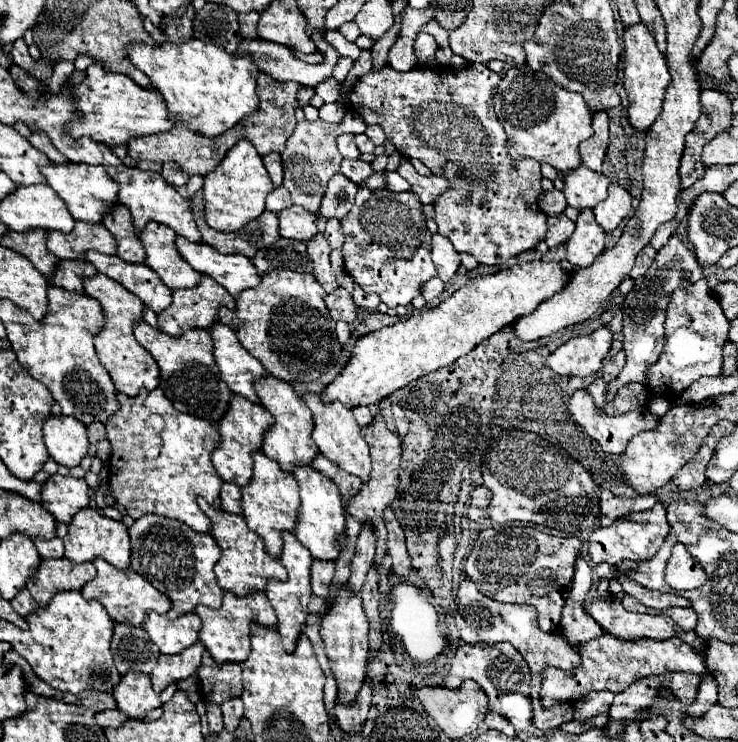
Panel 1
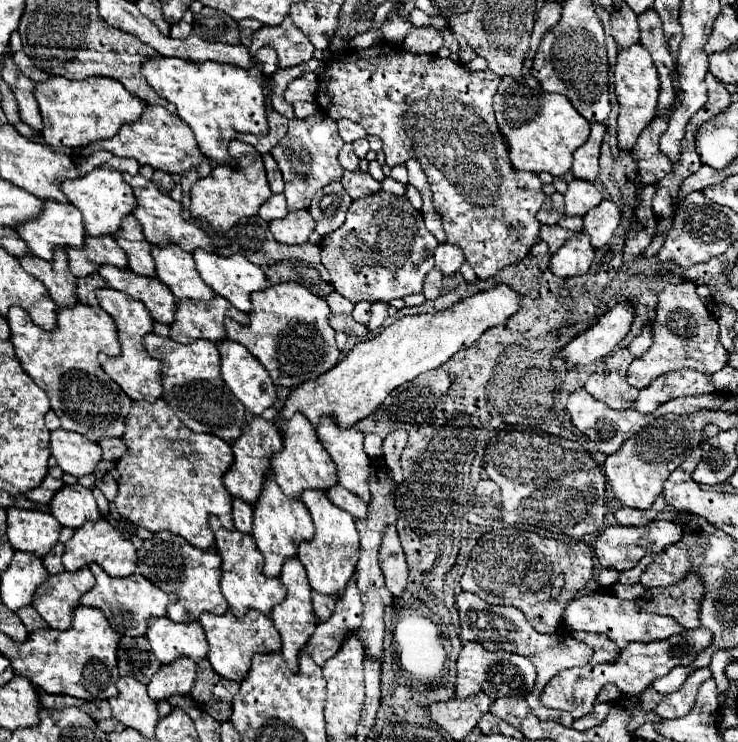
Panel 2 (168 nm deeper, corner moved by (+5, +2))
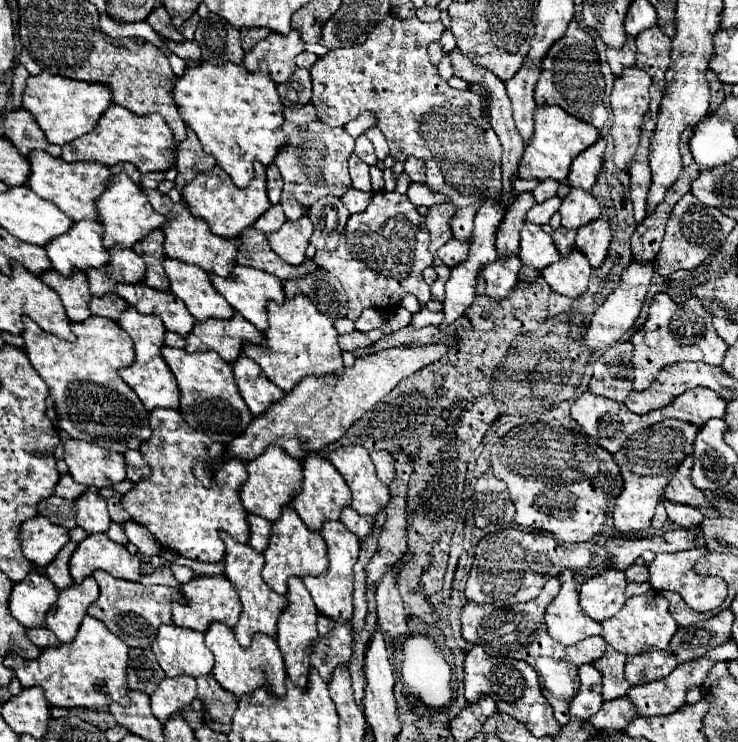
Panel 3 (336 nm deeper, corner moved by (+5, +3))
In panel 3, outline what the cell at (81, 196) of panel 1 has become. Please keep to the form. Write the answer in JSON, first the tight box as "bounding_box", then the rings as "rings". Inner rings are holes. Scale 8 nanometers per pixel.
{"bounding_box":[96,174,166,248],"rings":[[[126,174],[112,176],[110,188],[98,198],[96,206],[98,206],[100,222],[106,228],[106,238],[102,240],[102,242],[106,242],[106,248],[114,248],[114,246],[132,248],[136,242],[146,238],[152,230],[160,230],[166,224],[166,216],[152,210],[142,188],[138,184],[134,184]]]}

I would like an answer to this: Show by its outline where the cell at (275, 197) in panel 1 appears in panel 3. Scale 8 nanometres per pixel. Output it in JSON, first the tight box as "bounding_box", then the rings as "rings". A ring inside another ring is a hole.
{"bounding_box":[254,204,286,234],"rings":[[[276,204],[276,206],[272,206],[266,214],[262,214],[262,216],[254,222],[254,228],[256,228],[256,230],[262,230],[264,234],[272,234],[272,232],[276,232],[284,222],[286,222],[286,216],[282,214],[282,206]]]}

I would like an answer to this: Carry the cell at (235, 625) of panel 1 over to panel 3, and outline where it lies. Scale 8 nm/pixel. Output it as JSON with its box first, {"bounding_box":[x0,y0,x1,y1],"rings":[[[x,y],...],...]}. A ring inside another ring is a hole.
{"bounding_box":[206,624,286,698],"rings":[[[216,624],[210,626],[210,632],[206,632],[206,646],[210,648],[210,652],[214,654],[214,678],[218,680],[218,684],[232,692],[236,698],[244,698],[250,696],[254,690],[258,688],[270,688],[268,692],[282,698],[286,694],[286,686],[284,686],[284,678],[286,678],[286,670],[284,670],[284,660],[282,654],[276,646],[276,640],[266,636],[266,634],[256,634],[252,638],[250,648],[240,648],[240,644],[234,638],[234,632],[228,626]]]}

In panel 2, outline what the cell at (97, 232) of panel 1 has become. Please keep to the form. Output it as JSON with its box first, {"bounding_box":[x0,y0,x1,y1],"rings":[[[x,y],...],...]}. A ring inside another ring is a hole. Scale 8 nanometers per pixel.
{"bounding_box":[66,235,128,277],"rings":[[[86,235],[84,247],[70,247],[66,249],[66,255],[68,267],[76,277],[86,277],[104,263],[114,267],[128,267],[126,253],[110,235]]]}

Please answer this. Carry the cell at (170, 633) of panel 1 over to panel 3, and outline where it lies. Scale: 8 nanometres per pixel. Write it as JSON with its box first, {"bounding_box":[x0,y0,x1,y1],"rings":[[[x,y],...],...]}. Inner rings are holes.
{"bounding_box":[152,624,214,676],"rings":[[[174,624],[160,626],[152,652],[166,676],[206,676],[214,668],[214,656],[204,644],[204,634],[178,628]]]}

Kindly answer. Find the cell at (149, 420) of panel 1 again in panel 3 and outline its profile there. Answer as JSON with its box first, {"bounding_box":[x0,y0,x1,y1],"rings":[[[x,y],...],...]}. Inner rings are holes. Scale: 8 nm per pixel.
{"bounding_box":[122,408,250,562],"rings":[[[158,408],[150,412],[150,426],[152,438],[142,444],[140,452],[150,462],[152,476],[146,482],[134,484],[134,488],[124,494],[122,506],[138,524],[146,526],[166,550],[174,550],[180,556],[198,562],[220,562],[224,558],[224,542],[220,532],[228,532],[242,544],[250,540],[246,510],[240,500],[240,488],[248,476],[244,462],[220,462],[224,446],[190,428],[176,410]],[[198,460],[214,466],[210,488],[204,488],[192,474],[192,464]]]}

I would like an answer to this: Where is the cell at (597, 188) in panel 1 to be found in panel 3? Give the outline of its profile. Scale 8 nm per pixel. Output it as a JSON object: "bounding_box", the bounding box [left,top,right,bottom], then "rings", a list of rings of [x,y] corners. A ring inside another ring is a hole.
{"bounding_box":[560,188,600,230],"rings":[[[572,188],[570,194],[562,200],[560,206],[560,216],[562,216],[562,226],[570,230],[578,230],[586,226],[588,222],[596,220],[600,216],[600,204],[598,200],[582,190],[582,188]]]}

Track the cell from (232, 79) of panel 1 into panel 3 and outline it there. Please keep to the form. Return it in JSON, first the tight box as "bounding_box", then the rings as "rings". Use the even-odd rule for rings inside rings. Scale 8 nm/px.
{"bounding_box":[174,62,288,188],"rings":[[[204,62],[186,68],[186,74],[176,78],[174,100],[186,126],[196,132],[204,150],[216,158],[238,188],[246,188],[254,178],[254,162],[268,166],[278,152],[288,146],[288,136],[282,130],[284,106],[276,92],[276,84],[266,72],[252,74],[244,64],[228,62],[224,66],[214,66]]]}

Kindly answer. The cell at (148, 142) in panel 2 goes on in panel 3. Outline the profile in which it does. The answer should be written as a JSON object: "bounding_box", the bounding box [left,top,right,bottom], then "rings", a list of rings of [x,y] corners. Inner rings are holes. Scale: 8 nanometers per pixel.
{"bounding_box":[62,106,174,174],"rings":[[[110,106],[98,120],[96,128],[90,134],[84,134],[82,138],[76,138],[74,142],[68,142],[62,146],[62,160],[64,162],[102,162],[106,166],[114,166],[118,162],[130,162],[134,164],[142,174],[146,172],[166,172],[174,166],[174,136],[170,134],[170,128],[162,122],[160,114],[152,116],[138,116],[126,108]]]}

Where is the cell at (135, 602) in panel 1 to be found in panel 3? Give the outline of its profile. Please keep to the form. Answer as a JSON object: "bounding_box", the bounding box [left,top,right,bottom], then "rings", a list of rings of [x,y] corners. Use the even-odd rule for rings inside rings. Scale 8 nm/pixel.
{"bounding_box":[88,570,186,648],"rings":[[[96,570],[94,578],[100,586],[100,596],[98,600],[90,606],[88,614],[98,618],[108,626],[112,634],[116,634],[126,646],[130,648],[150,648],[152,642],[156,640],[158,628],[162,624],[172,624],[172,612],[170,606],[172,602],[186,604],[186,598],[180,590],[170,588],[170,586],[144,586],[140,582],[130,582],[130,580],[120,580],[104,570]]]}

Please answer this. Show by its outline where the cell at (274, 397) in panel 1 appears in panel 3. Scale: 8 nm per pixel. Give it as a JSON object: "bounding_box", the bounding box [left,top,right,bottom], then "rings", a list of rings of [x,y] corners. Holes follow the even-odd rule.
{"bounding_box":[292,454,352,532],"rings":[[[310,454],[308,458],[302,460],[302,472],[304,472],[304,482],[302,482],[302,492],[298,496],[294,496],[294,504],[292,508],[296,510],[296,514],[302,518],[302,522],[314,530],[320,532],[324,522],[330,520],[340,520],[340,512],[342,508],[350,506],[352,494],[350,488],[346,486],[346,482],[342,482],[342,476],[334,470],[334,466],[330,466],[328,460],[320,458],[318,454]]]}

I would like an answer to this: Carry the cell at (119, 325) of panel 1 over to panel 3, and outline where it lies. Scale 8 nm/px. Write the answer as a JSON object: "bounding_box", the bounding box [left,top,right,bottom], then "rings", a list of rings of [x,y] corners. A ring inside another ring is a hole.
{"bounding_box":[120,306,180,412],"rings":[[[132,306],[128,310],[124,310],[124,314],[120,316],[120,328],[128,332],[128,336],[134,342],[136,348],[136,362],[128,368],[120,370],[122,380],[138,394],[138,398],[142,400],[144,408],[148,412],[156,410],[156,408],[172,408],[178,410],[180,408],[180,390],[178,390],[178,382],[172,374],[172,370],[168,368],[166,360],[162,358],[162,346],[164,346],[164,334],[166,328],[162,326],[162,320],[158,316],[144,316],[138,314]]]}

